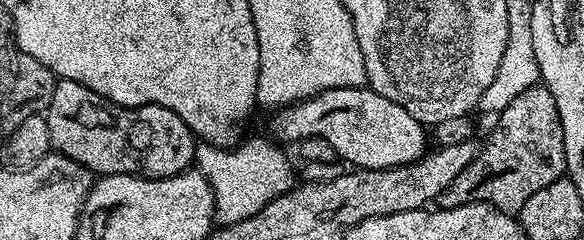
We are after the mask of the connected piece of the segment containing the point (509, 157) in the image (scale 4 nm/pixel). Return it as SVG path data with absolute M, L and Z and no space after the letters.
M544 84L527 88L523 96L517 96L509 107L496 115L497 127L489 134L489 143L480 147L475 160L451 180L451 184L437 197L436 205L443 210L459 208L472 202L487 202L496 210L514 216L520 215L523 204L539 192L539 188L547 188L555 180L565 174L565 149L563 148L563 124L559 120L559 108L555 104L555 96Z

